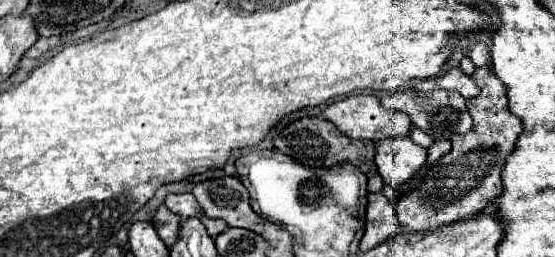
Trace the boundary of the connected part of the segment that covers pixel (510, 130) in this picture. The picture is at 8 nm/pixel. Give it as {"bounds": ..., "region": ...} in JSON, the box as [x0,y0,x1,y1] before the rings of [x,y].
{"bounds":[395,68,521,232],"region":[[[477,68],[471,78],[481,88],[477,98],[467,100],[473,118],[471,132],[453,136],[451,152],[429,168],[427,178],[415,192],[405,194],[395,204],[399,222],[415,232],[469,220],[501,194],[501,168],[521,134],[521,120],[509,112],[505,86],[495,78],[491,68]]]}

